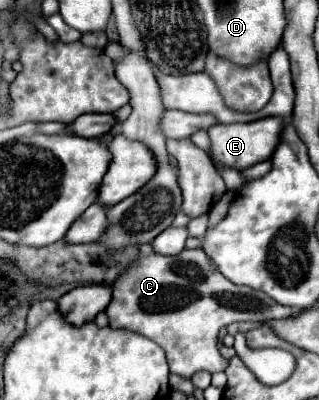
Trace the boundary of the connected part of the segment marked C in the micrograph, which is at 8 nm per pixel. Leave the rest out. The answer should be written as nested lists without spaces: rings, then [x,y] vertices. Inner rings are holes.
[[[151,244],[139,246],[139,262],[127,270],[113,286],[113,298],[107,306],[109,326],[117,330],[131,330],[157,342],[169,362],[169,370],[183,378],[191,378],[199,370],[221,372],[227,360],[217,350],[219,332],[233,322],[269,322],[293,316],[293,308],[283,306],[247,286],[237,286],[227,280],[207,254],[197,250],[183,250],[177,256],[161,256],[151,250]]]

